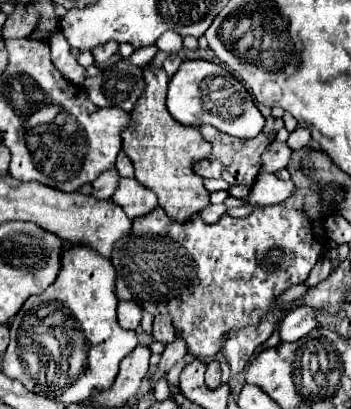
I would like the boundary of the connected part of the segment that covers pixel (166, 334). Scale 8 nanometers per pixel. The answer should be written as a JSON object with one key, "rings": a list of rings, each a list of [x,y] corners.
{"rings":[[[156,316],[154,318],[154,332],[152,332],[154,340],[162,342],[164,346],[168,346],[170,342],[174,342],[176,338],[176,330],[172,326],[172,320],[168,316]]]}

